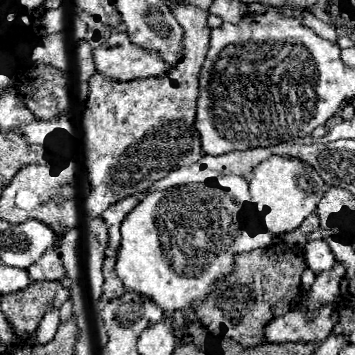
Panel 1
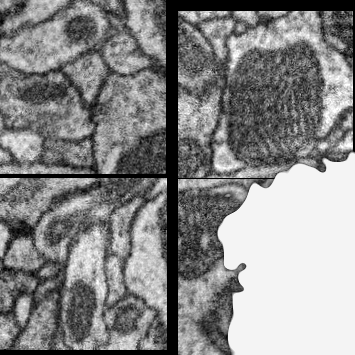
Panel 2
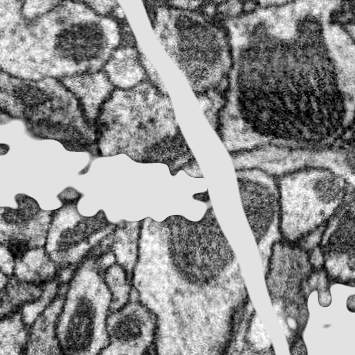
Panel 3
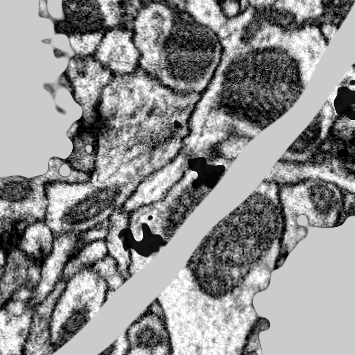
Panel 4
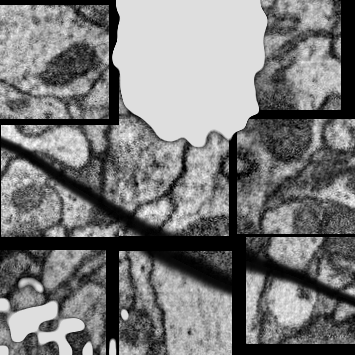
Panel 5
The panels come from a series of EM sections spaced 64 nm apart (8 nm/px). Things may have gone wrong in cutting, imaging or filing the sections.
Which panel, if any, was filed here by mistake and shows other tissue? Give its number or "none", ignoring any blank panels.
none

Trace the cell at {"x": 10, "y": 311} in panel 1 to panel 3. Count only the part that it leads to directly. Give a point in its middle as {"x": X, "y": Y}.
{"x": 18, "y": 292}

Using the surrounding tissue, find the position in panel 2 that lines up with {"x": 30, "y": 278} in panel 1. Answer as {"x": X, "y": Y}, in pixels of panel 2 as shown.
{"x": 0, "y": 270}

